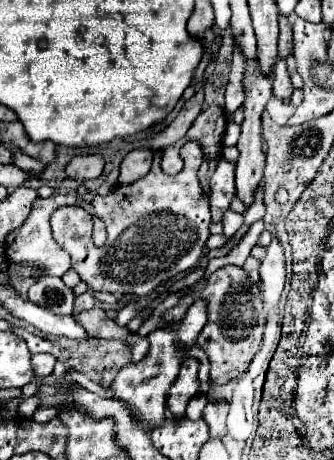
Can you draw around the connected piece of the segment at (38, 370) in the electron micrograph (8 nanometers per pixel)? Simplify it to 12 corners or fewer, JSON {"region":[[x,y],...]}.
{"region":[[31,355],[37,377],[53,373],[57,359],[53,355]]}

